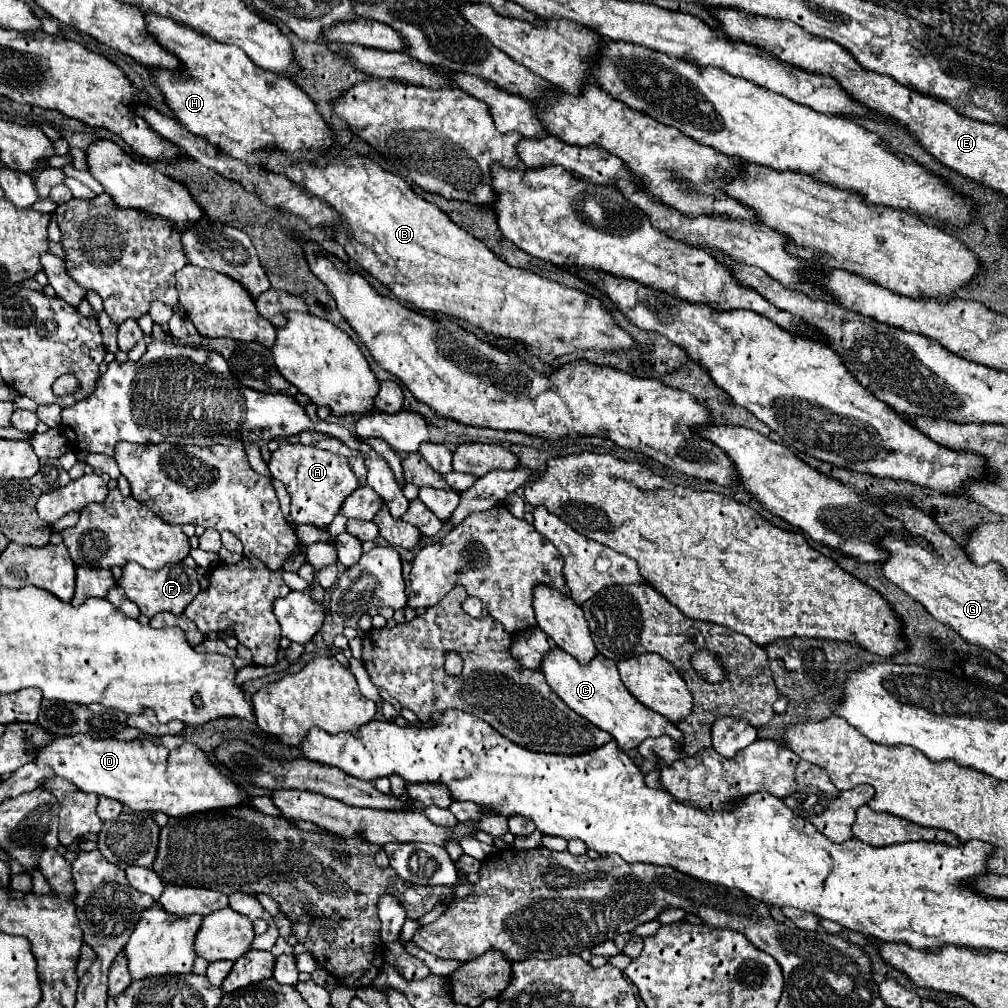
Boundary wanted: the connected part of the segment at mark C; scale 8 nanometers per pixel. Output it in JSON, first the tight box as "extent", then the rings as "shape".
{"extent":[541,648,683,752],"shape":[[[555,648],[545,656],[541,670],[547,678],[547,684],[565,700],[565,704],[597,728],[609,732],[621,750],[627,752],[631,748],[637,748],[645,738],[657,738],[663,734],[671,736],[679,748],[683,746],[683,734],[679,732],[679,728],[667,722],[665,716],[643,708],[643,704],[639,704],[639,700],[635,700],[635,696],[631,696],[627,688],[623,688],[615,662],[607,660],[605,656],[597,654],[589,666],[581,666],[573,656],[569,656],[561,648]]]}

